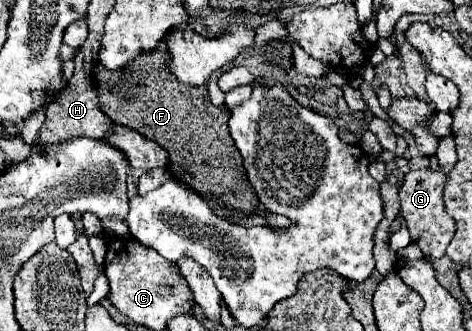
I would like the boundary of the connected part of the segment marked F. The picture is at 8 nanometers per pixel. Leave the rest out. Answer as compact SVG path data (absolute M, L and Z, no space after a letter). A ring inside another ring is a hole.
M163 39L157 49L139 55L133 63L119 71L95 67L93 81L97 85L95 91L99 97L99 109L113 123L127 125L159 143L169 153L167 171L173 179L189 185L199 195L211 197L229 211L237 211L241 215L255 213L259 199L247 179L243 157L233 147L233 139L227 129L231 111L227 107L211 105L207 87L181 85L167 71L167 65L169 53ZM123 76L125 80L121 79ZM116 82L118 86L113 87Z

